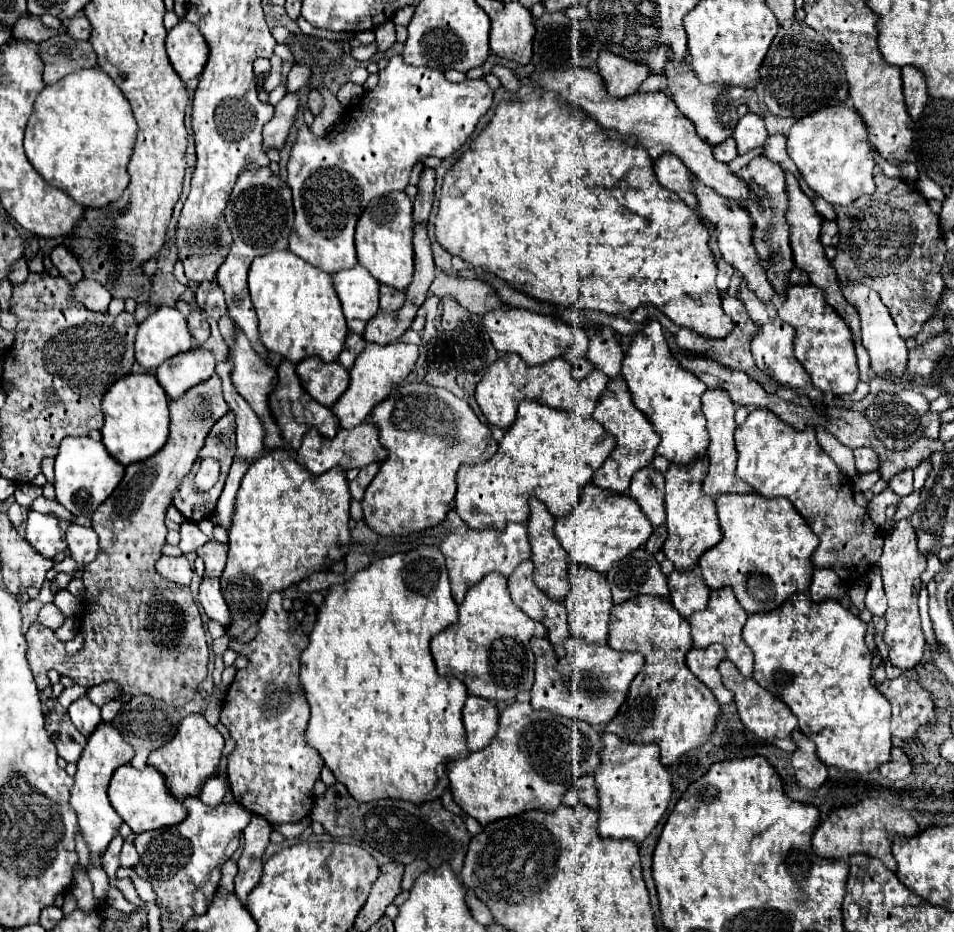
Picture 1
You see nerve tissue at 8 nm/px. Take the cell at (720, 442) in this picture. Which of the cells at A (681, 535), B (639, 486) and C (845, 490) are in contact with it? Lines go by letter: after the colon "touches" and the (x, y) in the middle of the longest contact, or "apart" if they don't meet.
A: touches (704, 479)
B: apart
C: touches (736, 463)

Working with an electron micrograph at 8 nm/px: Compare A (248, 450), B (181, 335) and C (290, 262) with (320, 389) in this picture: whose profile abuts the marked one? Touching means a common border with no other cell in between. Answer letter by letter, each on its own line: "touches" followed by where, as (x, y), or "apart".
A: apart
B: apart
C: touches (317, 356)

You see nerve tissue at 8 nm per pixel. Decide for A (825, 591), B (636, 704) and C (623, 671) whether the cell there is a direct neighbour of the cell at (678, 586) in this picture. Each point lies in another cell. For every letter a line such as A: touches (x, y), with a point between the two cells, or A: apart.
A: apart
B: touches (676, 609)
C: apart

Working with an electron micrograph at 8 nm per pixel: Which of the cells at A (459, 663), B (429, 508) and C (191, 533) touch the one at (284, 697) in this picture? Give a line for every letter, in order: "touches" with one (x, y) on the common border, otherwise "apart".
A: apart
B: apart
C: apart

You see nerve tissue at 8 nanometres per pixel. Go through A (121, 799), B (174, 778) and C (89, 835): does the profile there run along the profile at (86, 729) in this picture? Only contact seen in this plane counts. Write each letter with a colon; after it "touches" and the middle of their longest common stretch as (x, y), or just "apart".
A: apart
B: apart
C: touches (94, 730)

